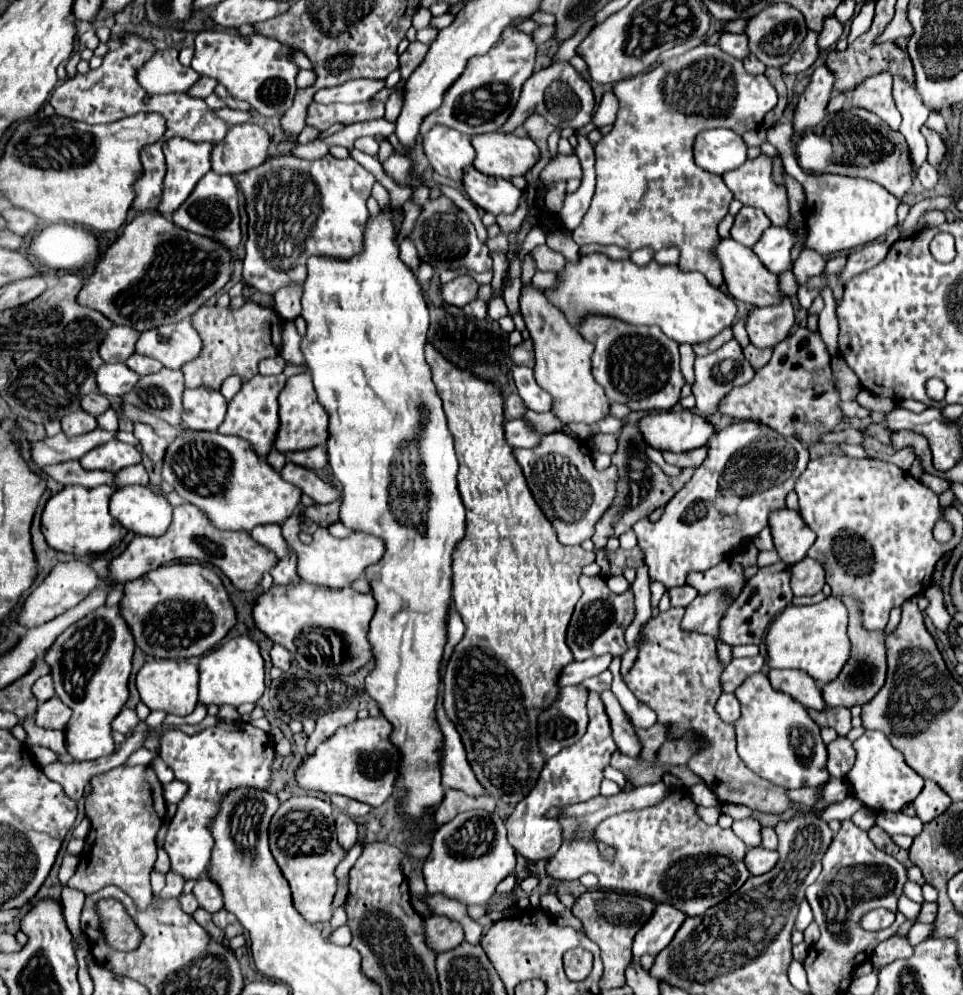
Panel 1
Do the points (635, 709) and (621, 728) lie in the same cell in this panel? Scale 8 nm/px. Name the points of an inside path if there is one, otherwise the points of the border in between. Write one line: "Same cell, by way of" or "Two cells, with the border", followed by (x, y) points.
Two cells, with the border (610, 688), (629, 716), (632, 726), (636, 729)

